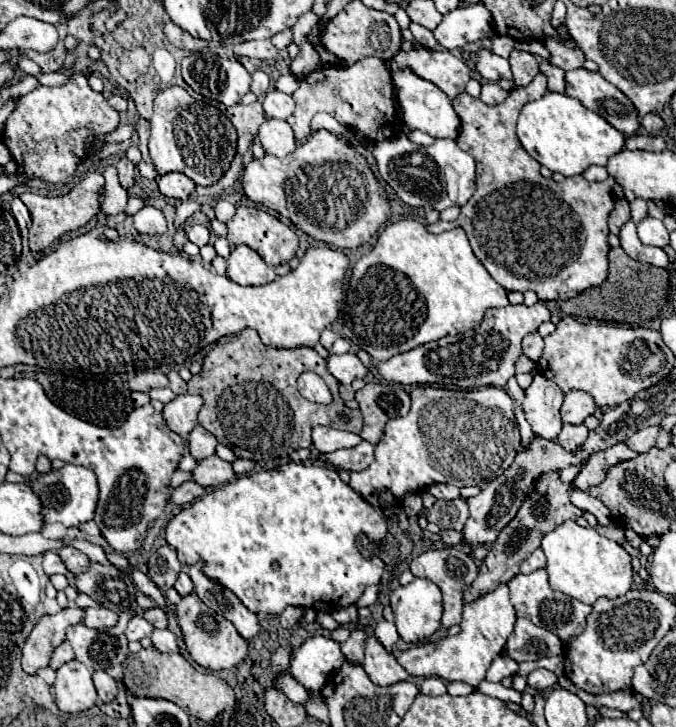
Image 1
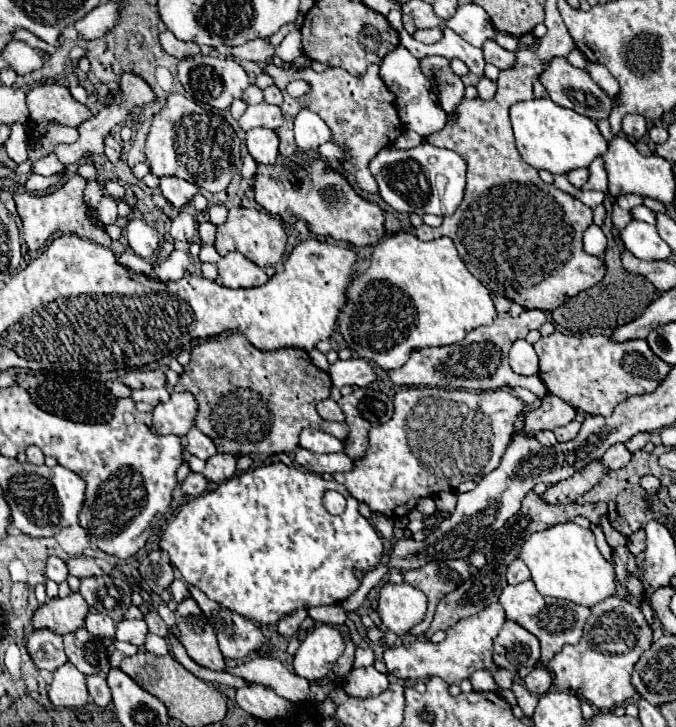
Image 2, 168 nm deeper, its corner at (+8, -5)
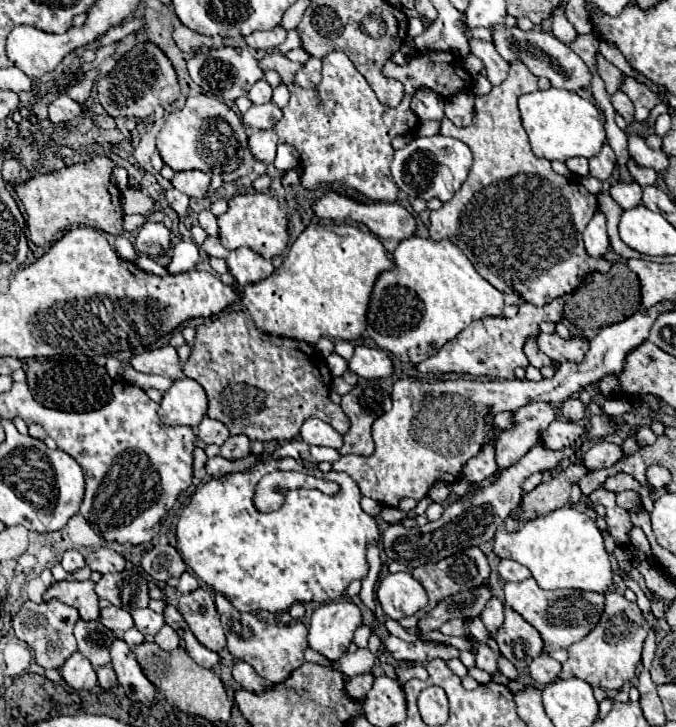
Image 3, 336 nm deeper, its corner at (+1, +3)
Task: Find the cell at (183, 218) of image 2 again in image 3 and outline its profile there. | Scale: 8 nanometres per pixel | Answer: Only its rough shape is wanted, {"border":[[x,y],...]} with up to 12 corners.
{"border":[[176,188],[166,192],[168,204],[180,218],[188,218],[190,200]]}

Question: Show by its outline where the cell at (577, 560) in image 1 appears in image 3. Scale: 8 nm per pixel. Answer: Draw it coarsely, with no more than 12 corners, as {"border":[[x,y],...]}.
{"border":[[560,508],[494,554],[524,564],[544,590],[604,594],[614,572],[586,512]]}

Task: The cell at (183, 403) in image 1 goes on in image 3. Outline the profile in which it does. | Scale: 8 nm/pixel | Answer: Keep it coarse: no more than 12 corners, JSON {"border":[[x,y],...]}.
{"border":[[176,380],[160,402],[168,426],[196,428],[206,414],[204,388]]}

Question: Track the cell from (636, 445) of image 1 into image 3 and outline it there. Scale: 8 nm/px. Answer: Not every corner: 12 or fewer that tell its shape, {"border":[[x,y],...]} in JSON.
{"border":[[596,442],[582,454],[588,470],[622,460],[622,444]]}

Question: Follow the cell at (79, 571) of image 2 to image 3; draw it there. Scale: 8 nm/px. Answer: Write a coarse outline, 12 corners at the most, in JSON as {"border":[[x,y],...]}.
{"border":[[112,548],[86,554],[86,566],[94,572],[122,572],[124,556]]}

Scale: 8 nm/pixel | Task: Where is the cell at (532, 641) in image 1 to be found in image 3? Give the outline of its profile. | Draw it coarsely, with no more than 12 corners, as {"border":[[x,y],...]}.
{"border":[[512,608],[496,634],[504,658],[526,670],[542,654],[538,630]]}

